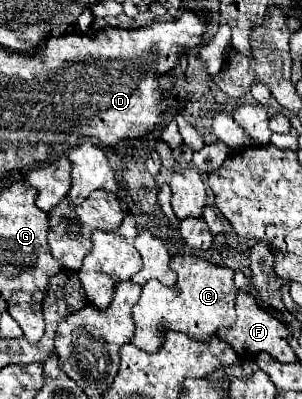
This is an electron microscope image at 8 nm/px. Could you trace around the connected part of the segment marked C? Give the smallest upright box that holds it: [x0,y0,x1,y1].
[131,257,237,353]

